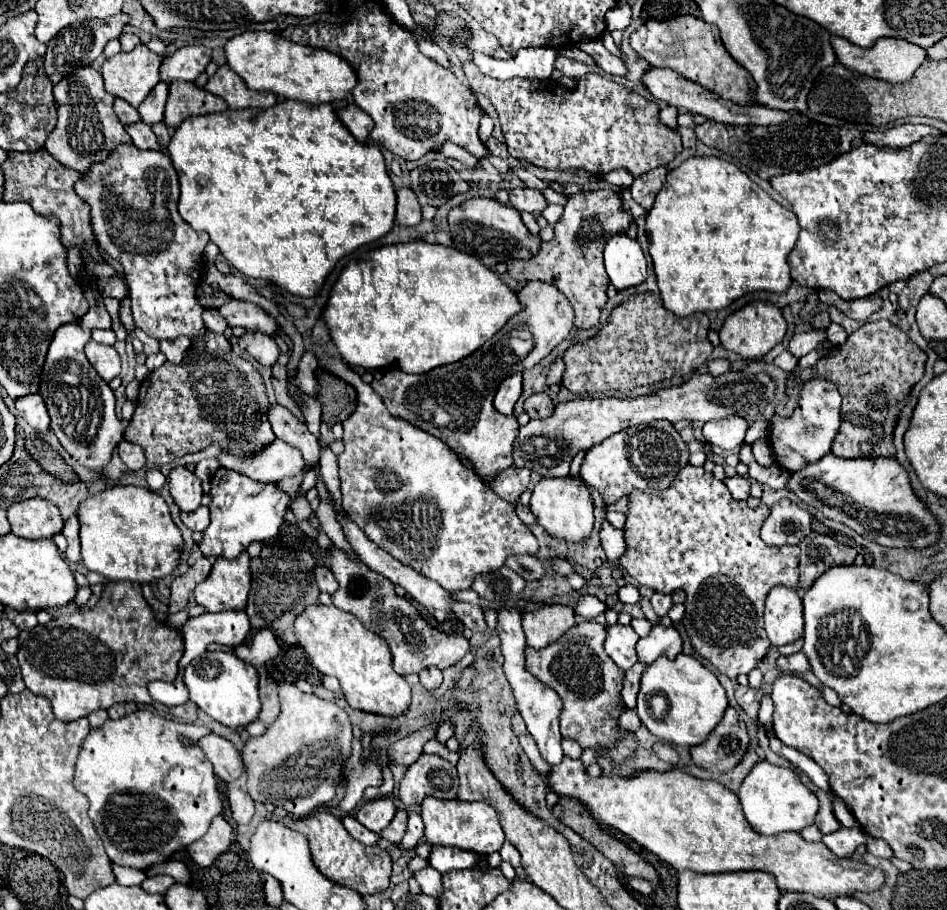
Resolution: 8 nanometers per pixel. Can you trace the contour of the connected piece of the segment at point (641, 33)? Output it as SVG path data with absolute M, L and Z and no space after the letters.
M690 14L676 16L672 20L648 20L630 36L630 46L652 66L670 68L680 76L704 86L724 100L736 104L756 104L754 100L754 78L726 52L720 32L714 24L706 24Z

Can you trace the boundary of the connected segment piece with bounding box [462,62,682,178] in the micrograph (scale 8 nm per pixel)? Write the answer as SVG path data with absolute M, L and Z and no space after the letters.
M474 62L462 64L464 74L470 82L472 90L482 92L490 98L490 102L496 106L496 112L500 116L502 134L508 146L510 156L518 160L526 160L538 168L558 170L558 172L570 172L574 174L578 168L590 172L592 176L604 176L612 170L628 170L634 178L646 174L648 170L654 170L658 166L666 166L670 160L674 160L676 154L682 152L682 138L676 130L664 126L658 118L658 104L654 100L646 100L644 96L628 90L622 84L616 84L614 80L600 76L600 74L584 74L576 88L566 90L556 80L526 80L526 78L512 78L512 80L494 80L478 72Z

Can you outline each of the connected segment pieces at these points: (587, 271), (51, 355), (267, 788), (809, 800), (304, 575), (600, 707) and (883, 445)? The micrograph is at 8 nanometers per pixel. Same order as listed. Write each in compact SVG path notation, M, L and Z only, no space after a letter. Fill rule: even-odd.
M614 190L578 192L570 196L568 204L564 206L564 214L554 224L554 238L550 242L542 242L540 252L532 260L508 262L508 274L520 282L544 280L558 286L558 290L566 294L576 312L574 326L578 330L592 328L598 324L600 312L606 306L606 288L610 282L604 270L602 250L610 236L626 232L628 226L630 216L622 208L622 198Z
M73 247L67 253L68 270L72 277L84 282L84 290L88 292L90 310L86 316L82 316L78 322L64 324L54 332L54 338L50 342L42 380L40 380L40 394L46 402L48 414L50 414L50 428L60 440L60 444L68 450L70 456L74 456L82 466L86 468L102 468L110 462L114 448L122 440L122 432L126 428L126 422L120 422L116 418L116 398L110 390L108 382L104 382L98 372L92 368L84 354L84 346L90 340L90 332L94 329L109 329L112 326L112 319L100 298L100 292L90 280L91 276L84 275L82 271L82 259L80 249Z
M290 682L280 684L280 704L282 704L282 712L276 718L276 722L268 726L266 734L258 738L250 738L242 748L246 774L248 774L248 794L256 802L272 802L274 806L280 806L294 816L306 816L314 808L334 798L342 778L342 762L350 754L352 724L348 720L348 714L340 706L322 700L314 694L304 694Z
M768 760L758 762L744 778L738 790L738 798L750 826L766 836L780 832L800 832L814 822L818 812L818 798L800 782L800 778L790 768L774 766Z
M274 542L264 544L260 556L250 560L252 590L248 596L246 614L256 630L268 628L274 636L286 644L294 642L294 614L300 614L310 604L318 604L318 584L314 580L316 560L306 550L288 550ZM294 608L294 610L292 610ZM294 612L294 614L292 614Z
M594 620L574 624L560 640L548 644L546 648L534 650L526 646L526 670L562 698L562 736L578 742L584 750L596 748L600 756L606 756L620 766L634 756L638 738L634 732L618 728L618 718L626 708L620 696L624 670L620 670L604 652L604 638L606 628Z
M890 320L866 322L848 340L828 350L814 368L798 370L798 376L818 376L818 370L830 370L822 378L832 380L842 394L842 426L832 444L832 454L842 458L892 456L894 426L900 410L906 406L910 390L922 380L926 352L920 350L906 332Z

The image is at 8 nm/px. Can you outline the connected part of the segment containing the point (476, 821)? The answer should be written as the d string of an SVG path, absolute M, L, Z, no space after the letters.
M424 798L422 802L424 836L434 846L456 846L480 854L498 852L504 844L504 830L498 822L494 808L486 802L462 802L462 800L438 800Z

